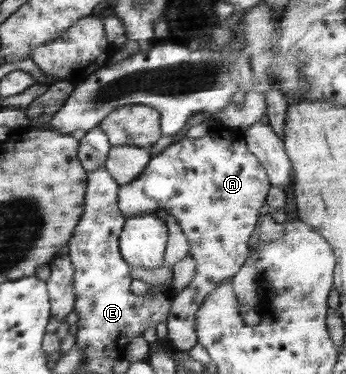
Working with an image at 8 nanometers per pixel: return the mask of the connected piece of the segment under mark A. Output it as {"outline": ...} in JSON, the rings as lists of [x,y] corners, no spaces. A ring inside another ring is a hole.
{"outline":[[[215,125],[212,130],[206,135],[200,138],[186,138],[182,137],[171,143],[167,146],[162,152],[159,152],[156,156],[152,157],[150,164],[145,169],[145,172],[137,179],[135,182],[119,187],[120,192],[120,206],[122,212],[126,215],[127,218],[137,217],[149,213],[155,213],[159,209],[164,209],[164,211],[176,218],[176,221],[181,227],[185,237],[189,241],[189,255],[193,256],[196,259],[197,264],[197,275],[195,276],[194,282],[187,288],[184,289],[181,293],[175,297],[174,307],[169,313],[168,320],[168,336],[167,338],[171,341],[171,344],[175,346],[180,351],[189,351],[191,348],[194,348],[198,344],[198,330],[197,328],[197,316],[199,315],[199,308],[204,304],[205,297],[217,289],[221,282],[224,282],[227,278],[232,277],[237,273],[239,266],[247,259],[248,249],[247,248],[247,239],[252,235],[258,221],[258,209],[263,203],[266,193],[270,190],[270,181],[267,179],[266,170],[262,168],[262,164],[258,161],[258,158],[254,156],[246,148],[245,137],[242,131],[235,129],[228,129],[221,125]]]}

